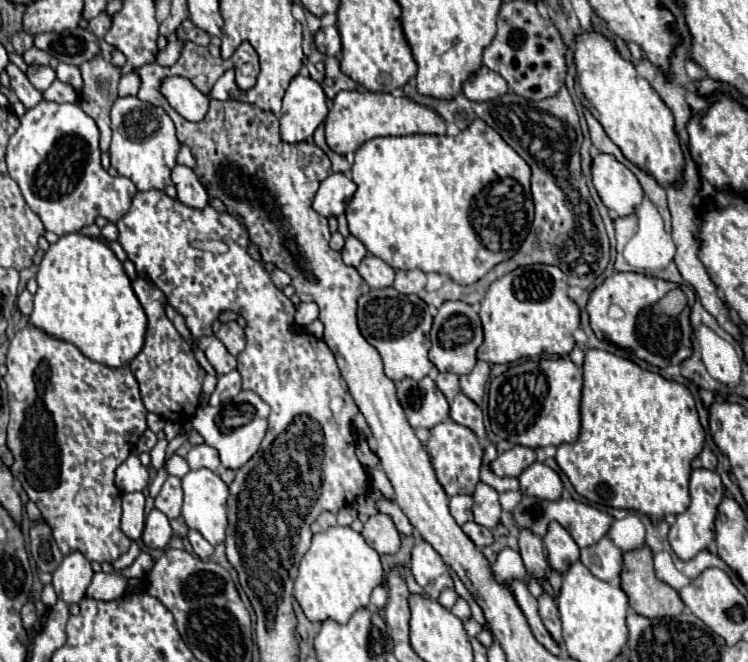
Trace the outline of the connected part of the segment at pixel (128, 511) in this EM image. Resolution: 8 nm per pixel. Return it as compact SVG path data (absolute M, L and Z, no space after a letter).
M123 494L123 518L121 530L127 538L139 540L145 528L145 496L143 494Z

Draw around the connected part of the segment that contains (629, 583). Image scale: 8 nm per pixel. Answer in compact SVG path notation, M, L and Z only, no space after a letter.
M647 546L637 548L637 550L629 550L623 554L623 572L621 572L621 588L627 592L629 596L629 606L645 616L645 618L665 618L665 616L677 616L683 612L683 602L677 594L677 590L673 590L671 586L667 586L665 582L655 578L653 572L653 554Z

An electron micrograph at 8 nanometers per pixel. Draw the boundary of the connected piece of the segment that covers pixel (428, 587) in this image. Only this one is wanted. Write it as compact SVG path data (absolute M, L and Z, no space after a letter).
M419 540L411 550L411 572L417 584L427 592L429 598L437 600L445 586L451 586L453 580L447 576L447 566L439 552L425 540Z

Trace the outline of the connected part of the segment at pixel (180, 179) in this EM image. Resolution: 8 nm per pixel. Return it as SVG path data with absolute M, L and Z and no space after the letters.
M177 164L171 172L171 178L173 178L173 186L177 188L177 198L183 204L193 206L193 208L207 206L209 196L207 196L203 184L199 182L199 178L195 176L195 172L191 168Z

